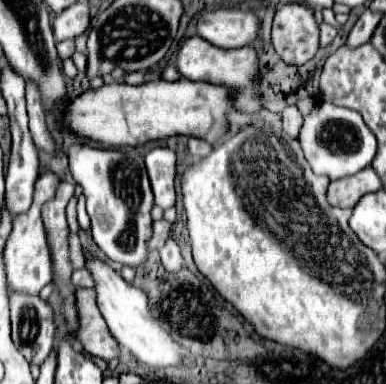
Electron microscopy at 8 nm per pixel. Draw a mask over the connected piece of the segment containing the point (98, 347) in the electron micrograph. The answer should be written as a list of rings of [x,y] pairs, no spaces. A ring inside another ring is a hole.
[[[77,289],[77,311],[79,311],[79,333],[77,339],[83,343],[83,349],[105,361],[111,361],[121,355],[121,347],[111,337],[99,307],[95,305],[95,289]]]

